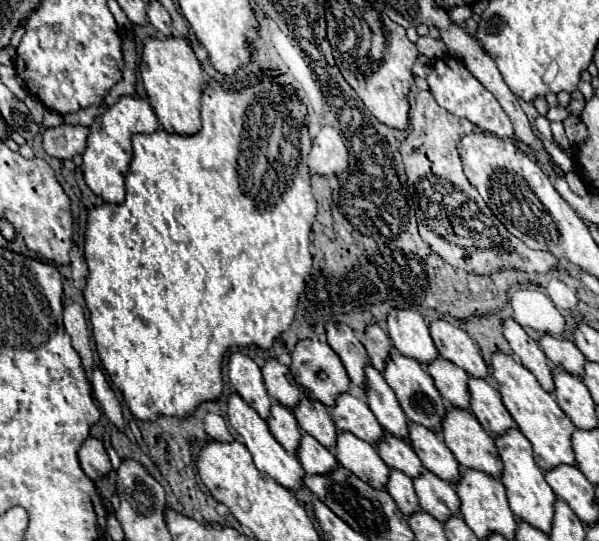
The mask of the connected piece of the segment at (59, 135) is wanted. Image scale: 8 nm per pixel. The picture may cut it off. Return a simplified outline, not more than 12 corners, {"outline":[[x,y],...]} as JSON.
{"outline":[[89,126],[43,130],[43,148],[57,160],[85,150]]}

